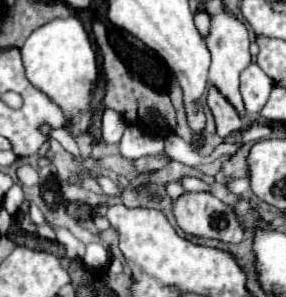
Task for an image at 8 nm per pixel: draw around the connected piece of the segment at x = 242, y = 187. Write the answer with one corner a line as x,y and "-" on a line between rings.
244,177
244,179
232,179
232,181
228,181
226,189
228,189
230,193
236,193
236,195
246,195
246,193
250,191
248,177

